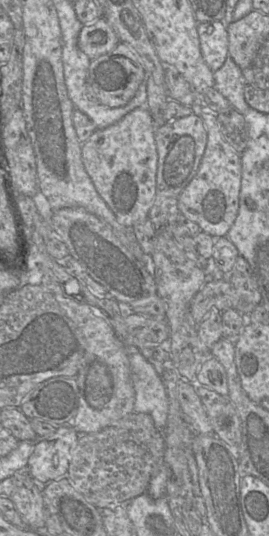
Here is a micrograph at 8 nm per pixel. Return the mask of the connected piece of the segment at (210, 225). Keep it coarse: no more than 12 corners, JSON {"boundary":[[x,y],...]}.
{"boundary":[[217,114],[201,115],[206,148],[177,198],[180,214],[214,238],[237,217],[240,155]]}

